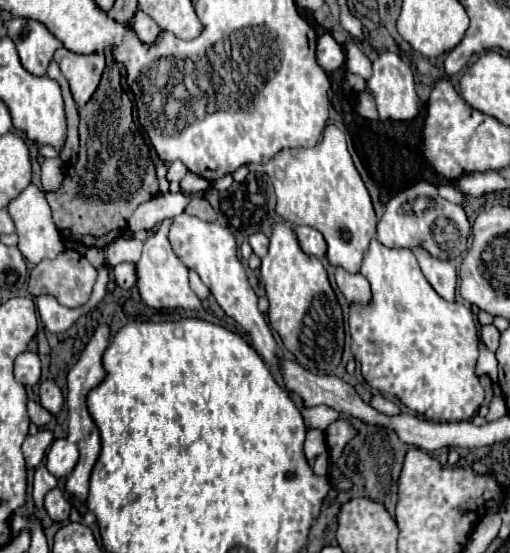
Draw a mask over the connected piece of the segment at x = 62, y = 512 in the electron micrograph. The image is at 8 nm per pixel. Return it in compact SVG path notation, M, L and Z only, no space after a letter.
M54 488L46 494L44 508L46 508L50 520L54 520L54 522L68 522L68 518L70 518L70 502L62 496L60 488Z

